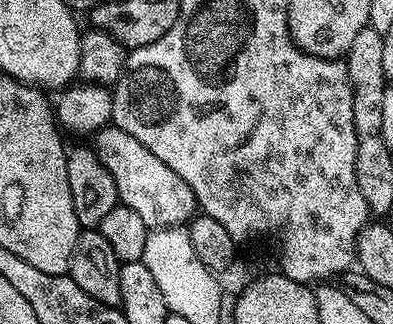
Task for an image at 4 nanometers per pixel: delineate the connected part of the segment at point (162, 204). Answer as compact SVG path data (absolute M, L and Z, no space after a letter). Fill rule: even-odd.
M115 125L103 127L94 135L96 156L106 165L114 185L118 189L118 200L123 206L134 209L150 229L158 227L178 227L187 224L197 214L198 204L194 193L170 165L162 165L146 145L134 141L130 133Z

